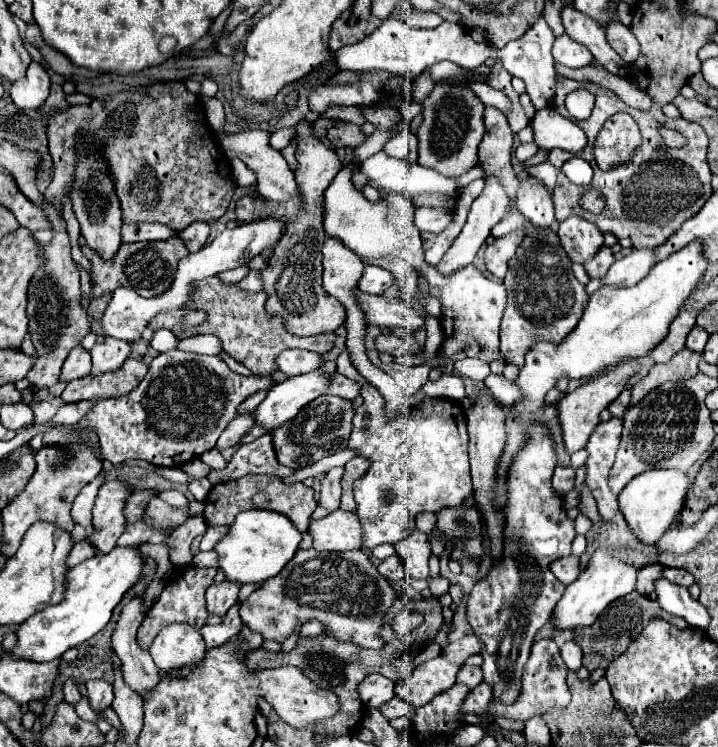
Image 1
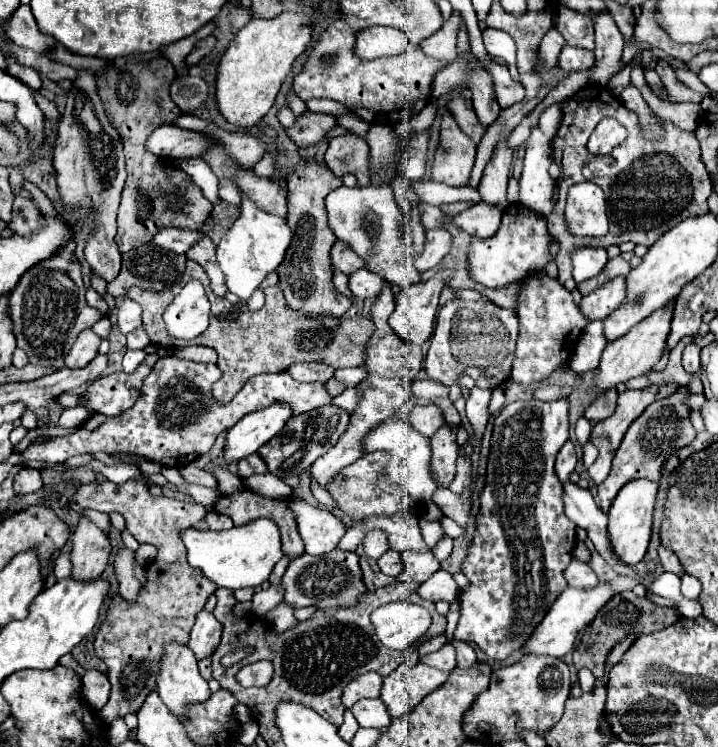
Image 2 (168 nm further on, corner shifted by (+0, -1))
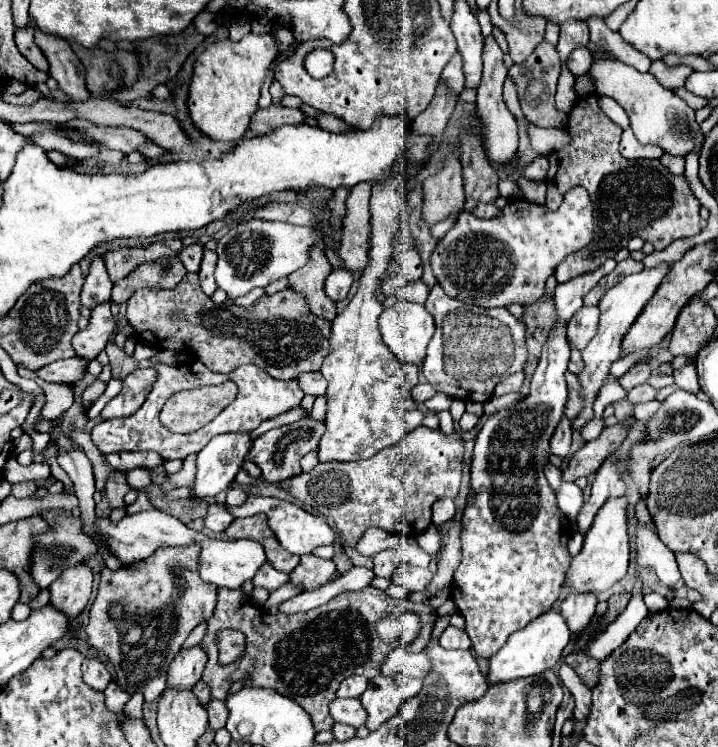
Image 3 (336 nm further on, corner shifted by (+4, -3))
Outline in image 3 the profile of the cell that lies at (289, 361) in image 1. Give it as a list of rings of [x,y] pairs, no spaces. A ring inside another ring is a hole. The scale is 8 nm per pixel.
[[[303,372],[299,378],[299,388],[305,392],[305,394],[313,394],[313,396],[321,396],[325,394],[327,390],[327,384],[325,384],[325,378],[321,376],[321,372]]]

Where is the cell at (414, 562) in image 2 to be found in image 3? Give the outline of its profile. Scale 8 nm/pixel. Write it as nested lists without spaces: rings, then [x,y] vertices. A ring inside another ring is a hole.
[[[413,564],[397,566],[397,570],[391,576],[393,584],[405,586],[409,592],[419,592],[419,590],[427,588],[431,578],[433,578],[433,572],[429,568],[417,568]]]

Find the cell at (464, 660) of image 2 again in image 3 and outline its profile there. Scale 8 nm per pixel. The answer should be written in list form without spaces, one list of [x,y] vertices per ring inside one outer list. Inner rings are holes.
[[[447,626],[447,630],[439,638],[439,646],[445,648],[445,650],[469,650],[471,648],[471,640],[461,628]]]

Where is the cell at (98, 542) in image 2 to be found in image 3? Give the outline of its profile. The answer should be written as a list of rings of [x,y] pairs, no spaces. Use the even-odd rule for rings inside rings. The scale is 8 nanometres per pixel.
[[[87,562],[69,566],[49,586],[51,590],[49,602],[57,610],[65,612],[69,618],[75,618],[91,598],[91,584],[93,584],[93,572]]]

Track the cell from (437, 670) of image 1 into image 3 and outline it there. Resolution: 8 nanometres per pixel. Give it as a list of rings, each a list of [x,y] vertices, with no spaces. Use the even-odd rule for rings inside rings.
[[[379,674],[371,678],[369,688],[359,698],[369,714],[365,726],[369,730],[377,730],[383,722],[387,722],[391,716],[397,714],[399,706],[405,700],[417,696],[421,688],[423,688],[421,678],[409,678],[401,674],[393,674],[393,676]]]

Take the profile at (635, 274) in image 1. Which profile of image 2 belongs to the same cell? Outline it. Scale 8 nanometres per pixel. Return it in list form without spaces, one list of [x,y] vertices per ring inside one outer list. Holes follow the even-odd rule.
[[[617,276],[605,282],[601,288],[593,290],[589,296],[583,296],[579,308],[587,320],[603,320],[607,318],[625,298],[625,278]]]

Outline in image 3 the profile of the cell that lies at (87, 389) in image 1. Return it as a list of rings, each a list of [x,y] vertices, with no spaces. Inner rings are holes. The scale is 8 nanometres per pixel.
[[[139,368],[131,372],[123,382],[123,390],[115,398],[111,398],[109,404],[101,410],[101,418],[109,420],[129,416],[135,410],[139,410],[139,406],[151,392],[153,382],[155,382],[155,368]]]

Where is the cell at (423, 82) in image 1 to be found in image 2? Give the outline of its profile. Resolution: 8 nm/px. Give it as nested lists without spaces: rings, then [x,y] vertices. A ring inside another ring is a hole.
[[[455,10],[451,18],[423,42],[423,50],[429,56],[453,62],[457,58],[457,32],[461,26],[461,14]]]

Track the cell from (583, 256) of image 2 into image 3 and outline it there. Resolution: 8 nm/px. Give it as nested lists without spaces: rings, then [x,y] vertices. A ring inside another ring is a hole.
[[[609,258],[597,272],[589,272],[589,276],[575,276],[573,280],[559,284],[555,290],[555,304],[559,316],[559,328],[549,334],[547,344],[543,346],[543,354],[539,366],[531,378],[531,394],[525,400],[511,404],[505,410],[499,410],[489,416],[483,424],[473,452],[471,464],[471,486],[473,500],[467,504],[463,512],[463,532],[461,532],[461,562],[455,568],[451,600],[455,602],[459,614],[465,618],[465,632],[471,638],[473,650],[477,656],[491,658],[497,654],[507,638],[525,628],[533,618],[545,614],[557,600],[561,592],[561,584],[565,580],[565,572],[569,568],[571,554],[567,550],[567,542],[573,532],[573,524],[559,512],[555,494],[549,488],[543,468],[549,462],[549,440],[557,428],[557,424],[565,416],[567,404],[567,384],[565,372],[569,366],[569,344],[565,336],[563,324],[583,306],[583,296],[597,286],[597,282],[615,268],[615,260]]]

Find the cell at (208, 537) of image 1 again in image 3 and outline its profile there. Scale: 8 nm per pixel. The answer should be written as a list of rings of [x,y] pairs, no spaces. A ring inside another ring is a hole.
[[[217,504],[209,506],[207,516],[205,516],[205,528],[213,530],[213,532],[225,532],[231,522],[233,522],[233,516],[225,508],[221,508]]]

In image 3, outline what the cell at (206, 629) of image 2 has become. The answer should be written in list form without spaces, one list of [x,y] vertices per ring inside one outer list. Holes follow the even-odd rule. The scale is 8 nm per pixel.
[[[201,644],[193,646],[193,648],[183,648],[173,664],[169,666],[167,672],[167,686],[169,688],[193,688],[193,684],[197,680],[201,680],[201,672],[207,664],[207,656],[205,650],[201,648]]]

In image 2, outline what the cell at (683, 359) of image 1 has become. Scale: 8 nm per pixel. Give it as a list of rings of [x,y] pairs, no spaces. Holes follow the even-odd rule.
[[[663,384],[663,386],[647,386],[643,390],[621,392],[617,398],[615,412],[607,420],[601,420],[593,426],[591,438],[605,436],[615,450],[621,444],[625,430],[635,422],[635,418],[641,416],[649,404],[653,404],[665,396],[671,396],[675,390],[677,390],[677,384]]]

